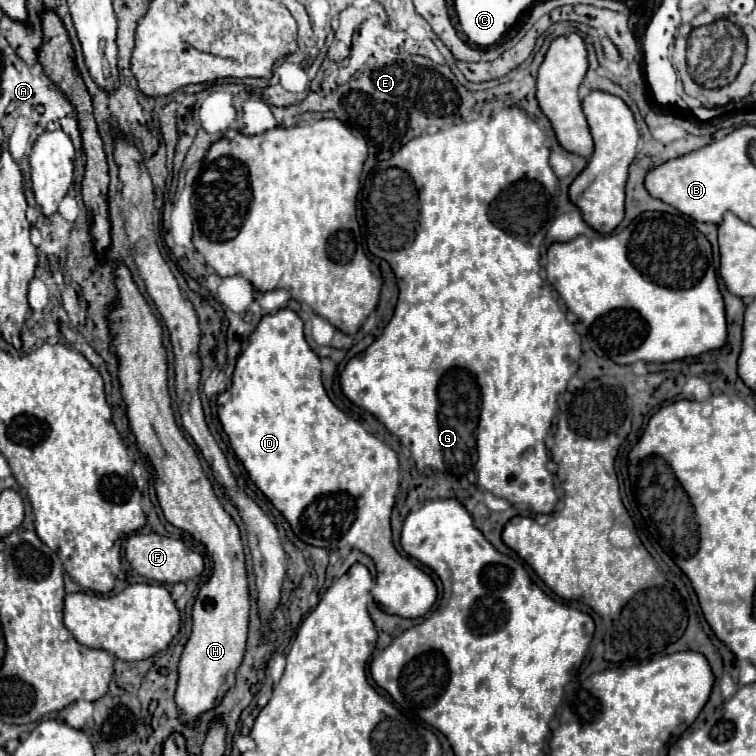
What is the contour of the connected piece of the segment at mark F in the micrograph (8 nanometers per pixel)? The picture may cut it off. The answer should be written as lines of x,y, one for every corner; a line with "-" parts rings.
135,533
135,535
131,535
125,543
125,559
145,579
153,579
157,583
167,583
167,585
173,585
173,583
179,583
179,581
189,581
203,571
201,555
189,551
183,545
183,541
159,537
155,533
149,533
149,535

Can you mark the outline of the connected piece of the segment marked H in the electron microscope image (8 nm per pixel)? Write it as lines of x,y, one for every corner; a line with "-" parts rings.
125,263
113,269
117,299
109,305
107,323
111,337
111,353
117,357
117,375
121,397
127,405
127,417
137,445
147,455
155,471
155,493
165,519
191,533
207,547
213,559
213,575
199,589
193,603
193,627
179,661
179,685
175,701
181,707
181,719
195,725
199,715
211,709
225,691
235,683
235,671
241,665
247,641
249,621
249,585
245,571
245,553
239,529
231,515
217,499
195,449
185,441
175,423
171,397
167,389
167,353
163,347
163,331
151,307
137,289

